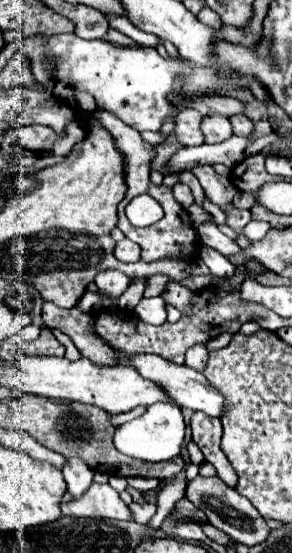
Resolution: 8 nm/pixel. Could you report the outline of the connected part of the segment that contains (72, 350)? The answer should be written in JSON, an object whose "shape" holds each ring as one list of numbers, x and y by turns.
{"shape":[[53,329,52,333,56,339,65,346,65,357,67,357,67,359,70,361,77,361,81,358,81,354,79,353,78,349,67,335,63,334,57,329]]}

